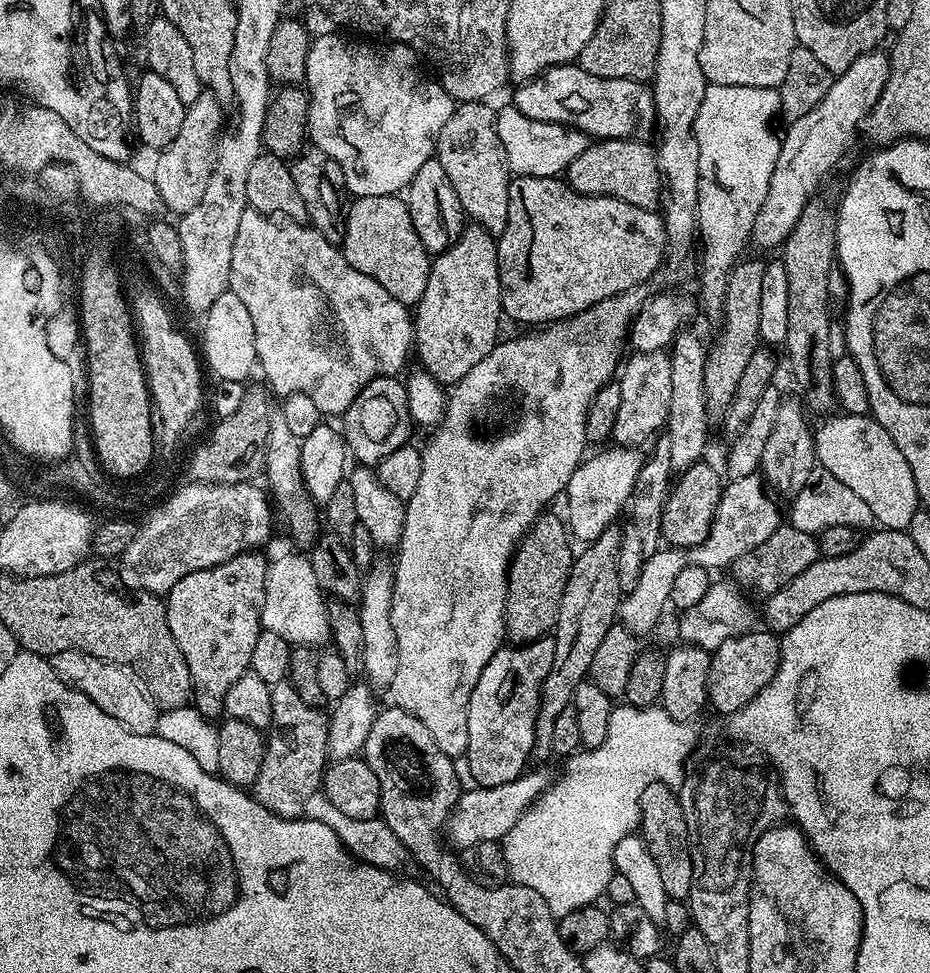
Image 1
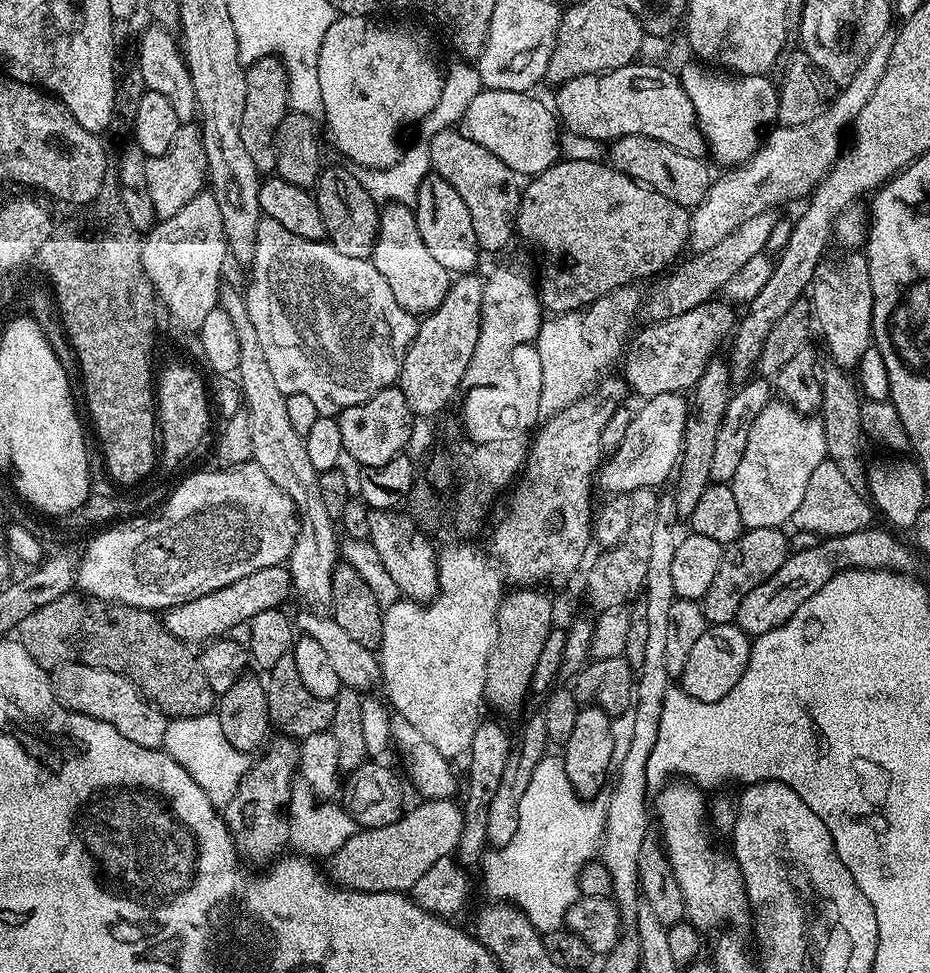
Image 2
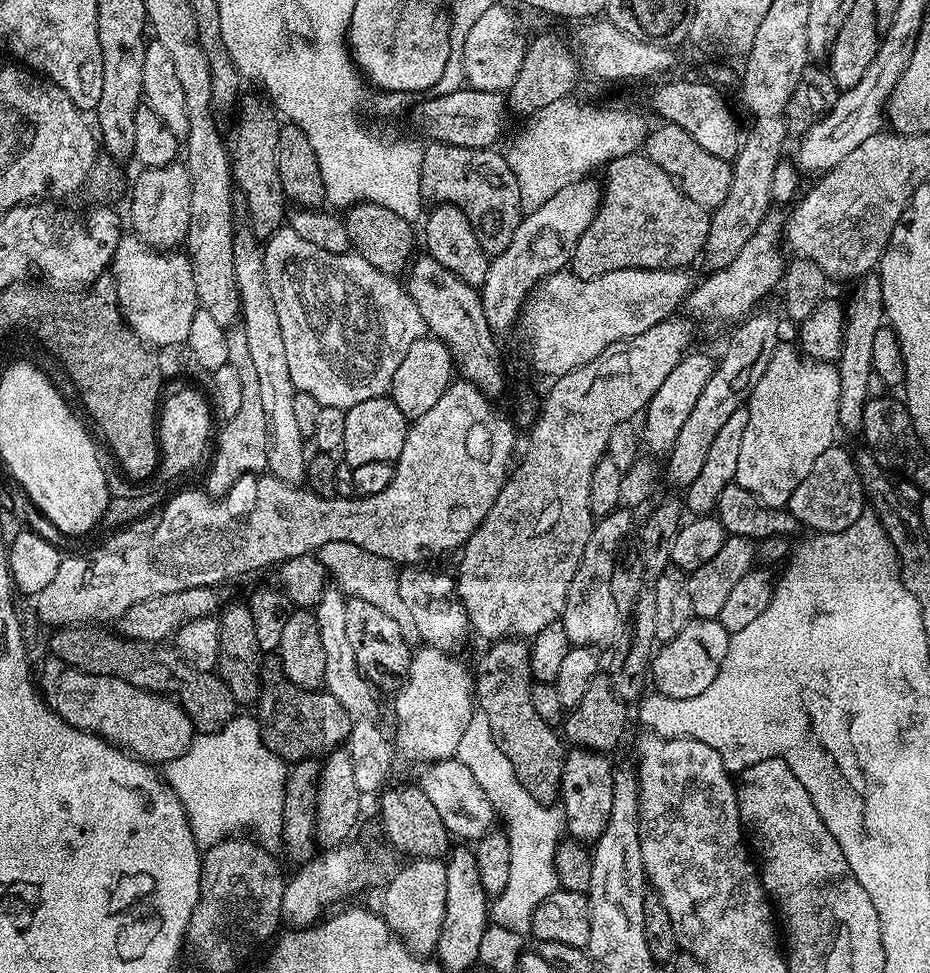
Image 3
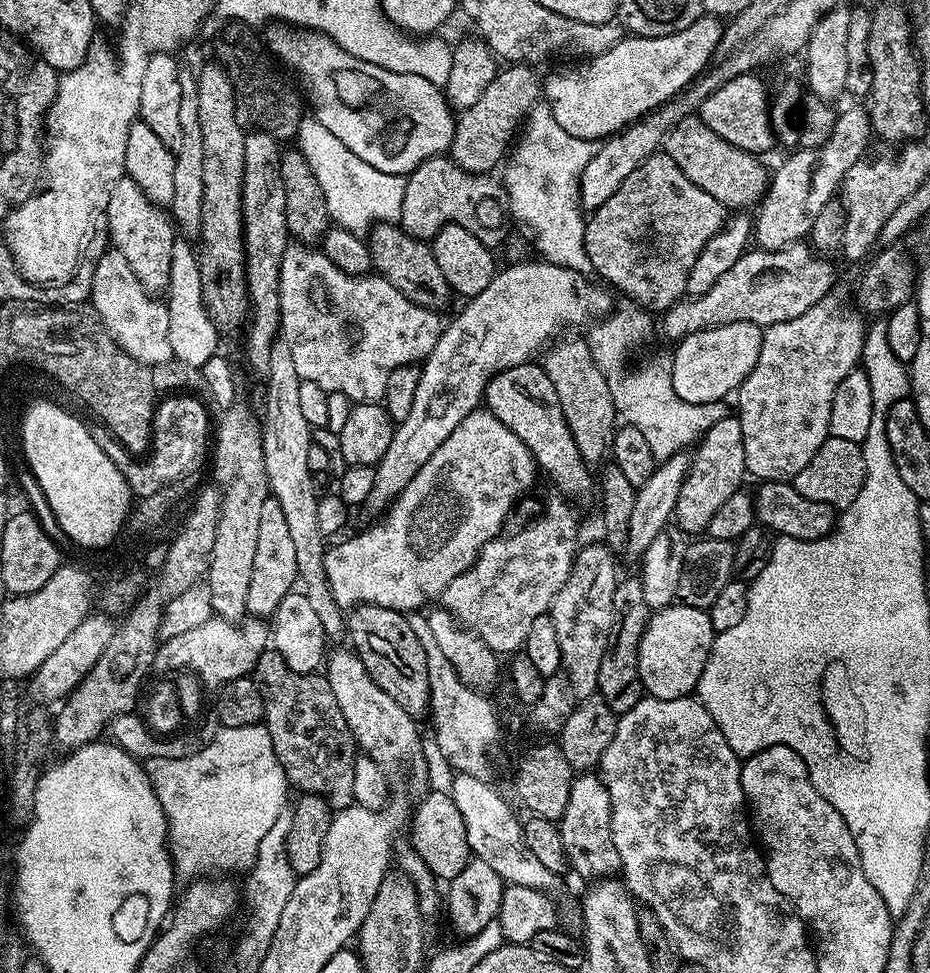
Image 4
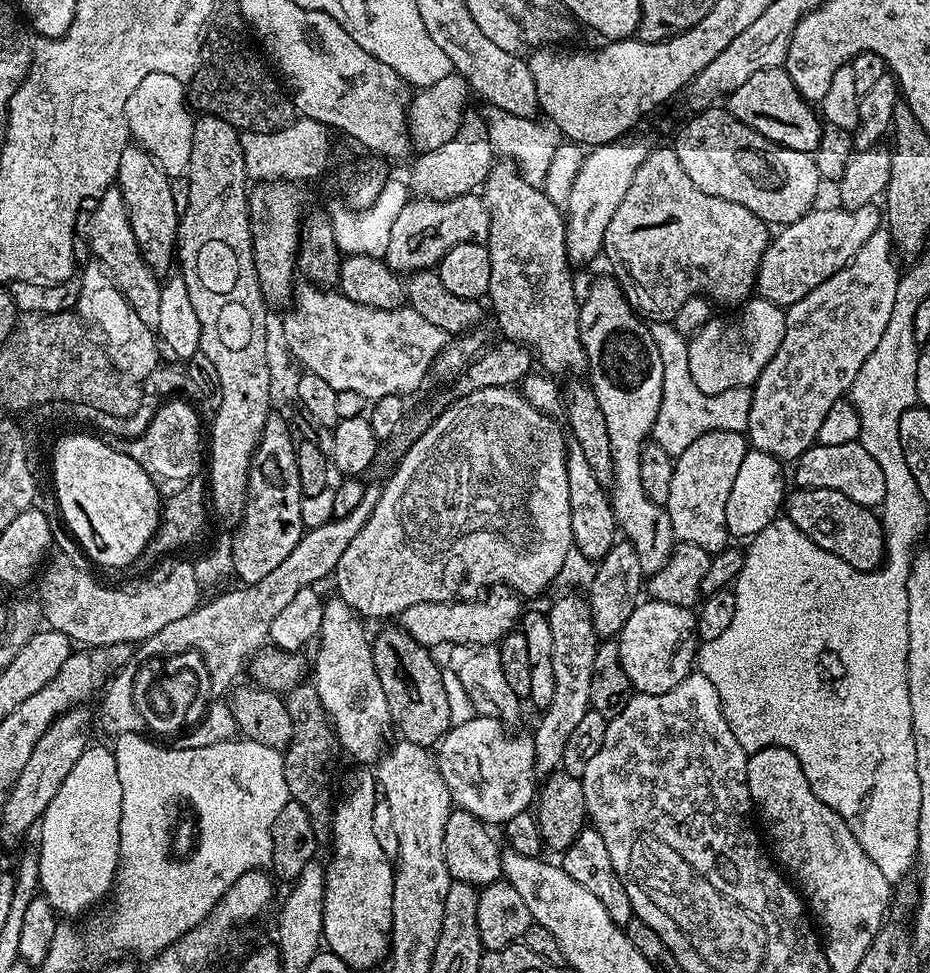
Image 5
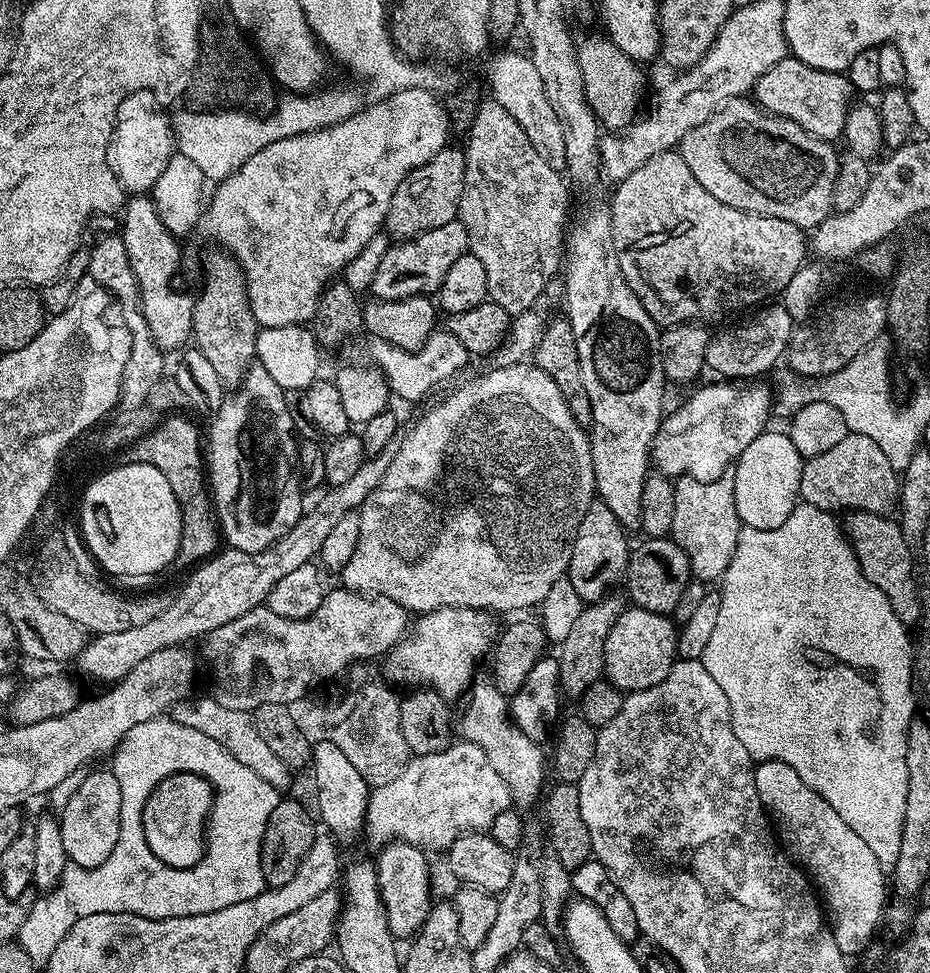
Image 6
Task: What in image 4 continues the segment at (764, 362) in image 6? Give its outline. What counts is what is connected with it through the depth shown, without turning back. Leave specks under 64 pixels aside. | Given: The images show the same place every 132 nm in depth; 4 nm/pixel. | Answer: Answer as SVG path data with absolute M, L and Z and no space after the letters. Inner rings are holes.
M730 322L714 328L704 328L701 332L695 332L687 336L685 340L675 345L676 353L670 356L672 362L672 381L674 382L674 394L678 398L688 400L694 404L714 404L723 401L739 389L750 370L754 370L754 362L758 362L758 353L762 350L762 338L764 328L754 322Z

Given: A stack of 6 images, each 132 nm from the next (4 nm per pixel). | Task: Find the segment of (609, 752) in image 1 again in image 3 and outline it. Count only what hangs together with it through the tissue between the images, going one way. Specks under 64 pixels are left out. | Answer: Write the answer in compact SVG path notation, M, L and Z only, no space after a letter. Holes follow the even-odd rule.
M473 711L470 726L466 726L466 731L462 733L462 742L458 742L455 759L460 760L470 774L474 774L478 786L482 786L482 794L486 794L492 803L495 815L504 819L502 827L508 834L510 878L499 896L491 901L491 923L511 932L531 933L534 910L558 888L554 850L562 839L561 813L557 809L555 812L555 807L539 804L525 790L522 782L518 782L518 774L514 774L514 766L510 766L510 758L506 758L506 754L502 754L502 750L492 741L490 718L486 718L486 714Z

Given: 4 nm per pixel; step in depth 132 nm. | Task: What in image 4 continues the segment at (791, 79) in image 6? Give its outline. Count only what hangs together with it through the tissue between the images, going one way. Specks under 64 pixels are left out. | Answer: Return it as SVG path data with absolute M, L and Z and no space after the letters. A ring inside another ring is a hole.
M744 72L740 76L735 76L729 80L723 81L705 98L698 109L698 115L718 138L726 138L730 146L738 146L747 152L765 154L772 148L772 139L774 133L772 130L772 121L770 119L770 92L764 89L764 84L759 80L759 75L752 72Z

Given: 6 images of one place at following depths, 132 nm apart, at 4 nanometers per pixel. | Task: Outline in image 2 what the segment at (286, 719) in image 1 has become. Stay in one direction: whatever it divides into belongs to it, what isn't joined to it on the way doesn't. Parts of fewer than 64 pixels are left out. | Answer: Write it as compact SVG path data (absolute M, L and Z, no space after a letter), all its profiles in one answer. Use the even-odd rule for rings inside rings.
M291 738L276 739L280 740L273 739L267 745L268 753L257 764L255 761L249 767L234 798L222 808L224 823L228 825L228 832L236 844L236 851L245 861L253 860L256 863L253 865L256 866L275 861L289 847L286 809L292 799L294 777L300 762L300 746Z

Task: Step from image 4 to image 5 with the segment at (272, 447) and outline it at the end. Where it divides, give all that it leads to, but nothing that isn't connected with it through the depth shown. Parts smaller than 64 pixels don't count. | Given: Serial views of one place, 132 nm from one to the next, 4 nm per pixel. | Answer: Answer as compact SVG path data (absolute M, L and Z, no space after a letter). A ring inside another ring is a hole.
M339 594L324 600L322 626L318 637L320 649L310 668L316 671L314 687L324 707L324 713L332 725L332 731L340 739L341 749L356 762L379 761L385 751L384 735L392 724L390 706L386 706L386 693L378 682L378 670L374 670L374 654L369 633L364 633L365 621Z

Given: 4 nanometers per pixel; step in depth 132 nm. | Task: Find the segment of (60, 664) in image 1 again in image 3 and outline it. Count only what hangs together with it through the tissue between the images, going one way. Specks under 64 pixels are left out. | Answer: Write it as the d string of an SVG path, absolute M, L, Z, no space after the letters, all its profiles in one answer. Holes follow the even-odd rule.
M64 670L56 684L54 710L70 726L93 732L153 766L163 766L187 752L198 732L186 710L175 699L158 698L157 693L144 692L117 676Z

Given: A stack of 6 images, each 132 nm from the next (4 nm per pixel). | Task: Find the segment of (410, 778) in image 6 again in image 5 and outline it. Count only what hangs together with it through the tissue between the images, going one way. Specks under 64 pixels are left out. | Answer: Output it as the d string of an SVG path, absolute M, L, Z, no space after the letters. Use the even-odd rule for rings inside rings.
M476 714L470 722L453 724L438 745L438 767L452 795L453 805L474 814L489 826L502 826L514 818L514 814L529 811L538 796L535 744L532 737L528 734L511 736L508 732L511 731L499 720Z

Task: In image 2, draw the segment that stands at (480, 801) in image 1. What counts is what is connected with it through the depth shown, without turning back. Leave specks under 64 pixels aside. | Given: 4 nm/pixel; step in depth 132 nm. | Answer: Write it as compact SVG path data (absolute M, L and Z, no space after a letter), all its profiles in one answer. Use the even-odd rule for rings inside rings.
M455 799L424 800L417 808L409 807L397 824L381 828L365 828L353 834L336 853L330 857L330 876L341 888L353 888L356 892L403 892L407 893L438 862L438 858L452 856L462 838L464 809Z

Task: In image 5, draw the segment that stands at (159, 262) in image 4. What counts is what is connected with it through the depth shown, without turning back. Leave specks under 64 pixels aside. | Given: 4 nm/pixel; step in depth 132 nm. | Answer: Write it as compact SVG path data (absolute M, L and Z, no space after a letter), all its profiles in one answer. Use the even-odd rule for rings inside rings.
M115 186L107 188L100 193L92 206L92 213L88 216L88 248L92 251L91 255L99 260L104 269L112 275L112 281L116 283L118 290L122 290L126 302L134 306L138 318L142 318L142 322L146 322L148 328L155 329L158 310L161 309L162 280L150 266L146 266L138 250L138 242L134 242L134 230L130 230L126 202L119 188Z

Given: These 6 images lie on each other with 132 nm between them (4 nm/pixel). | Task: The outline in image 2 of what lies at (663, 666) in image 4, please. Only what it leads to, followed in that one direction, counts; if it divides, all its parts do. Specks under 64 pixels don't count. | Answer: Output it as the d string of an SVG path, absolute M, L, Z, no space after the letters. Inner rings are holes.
M736 623L713 624L698 638L694 650L690 650L690 658L686 658L686 666L678 678L679 687L690 698L698 702L722 702L734 686L748 665L752 640Z

